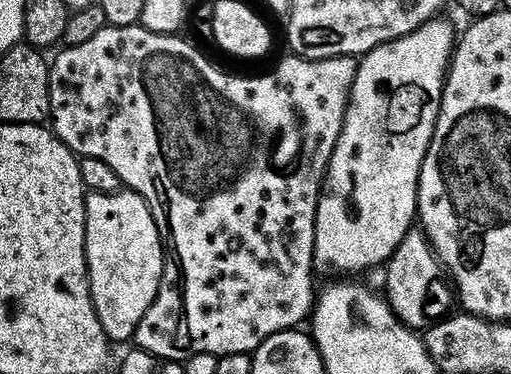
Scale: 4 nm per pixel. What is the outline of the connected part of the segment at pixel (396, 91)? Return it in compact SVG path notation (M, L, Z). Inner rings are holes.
M438 17L423 25L415 33L411 33L402 39L396 39L394 43L384 43L383 46L370 51L360 60L357 76L353 82L353 91L349 95L349 108L345 114L345 124L341 130L339 141L335 145L335 153L329 162L329 171L325 175L325 181L321 189L321 199L317 202L317 253L315 263L318 268L325 271L369 271L372 267L388 264L389 259L399 249L403 237L414 230L417 214L417 186L421 184L421 170L425 164L425 154L429 152L429 146L433 140L433 134L437 128L437 118L441 112L441 97L445 93L445 81L447 72L451 66L453 52L455 50L455 35L453 39L453 27L444 23L444 18Z

